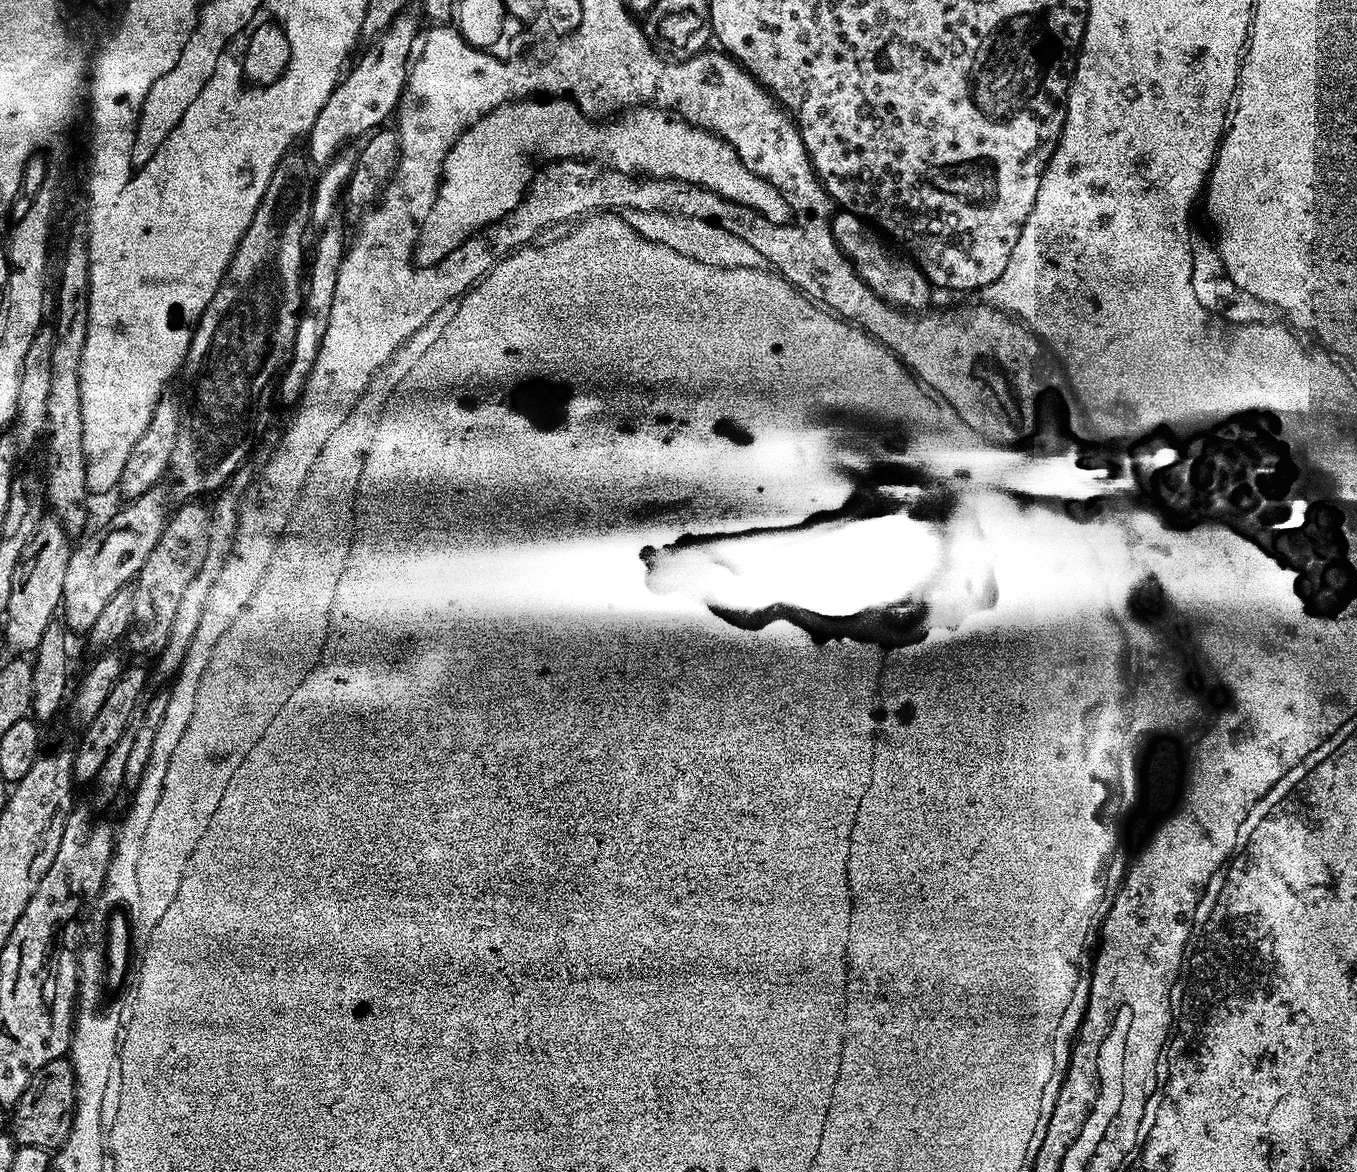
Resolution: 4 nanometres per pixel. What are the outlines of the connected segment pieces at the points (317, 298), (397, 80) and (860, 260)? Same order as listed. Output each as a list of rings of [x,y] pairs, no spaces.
[[[333,218],[329,224],[324,225],[318,236],[320,238],[316,242],[316,257],[313,260],[311,257],[310,265],[306,270],[306,291],[300,309],[298,330],[294,336],[292,357],[278,378],[280,400],[288,410],[295,409],[300,399],[304,397],[304,387],[308,384],[310,374],[314,370],[314,362],[318,358],[322,338],[326,338],[326,326],[330,326],[330,310],[334,307],[334,289],[338,287],[338,270],[342,266],[346,251],[344,228],[339,224],[339,219]]]
[[[412,10],[400,12],[394,22],[390,22],[390,26],[369,43],[372,45],[365,50],[360,61],[352,69],[347,69],[346,75],[337,83],[330,98],[326,98],[326,106],[322,106],[322,110],[307,129],[306,155],[313,165],[328,164],[355,136],[363,137],[379,129],[387,121],[384,119],[391,112],[393,115],[397,111],[408,82],[410,61],[414,56],[412,43],[415,42],[416,31],[420,28],[421,17],[417,16]]]
[[[840,210],[833,215],[831,226],[836,245],[856,267],[857,274],[870,286],[870,290],[874,290],[876,296],[894,308],[911,310],[916,314],[923,313],[929,307],[927,304],[932,300],[934,288],[924,272],[916,265],[915,260],[893,247],[867,220],[860,219],[853,212]]]

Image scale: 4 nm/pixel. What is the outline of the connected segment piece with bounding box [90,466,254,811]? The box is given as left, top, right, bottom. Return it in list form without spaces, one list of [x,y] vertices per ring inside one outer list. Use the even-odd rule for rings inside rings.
[[[245,466],[239,468],[232,475],[231,480],[224,485],[219,493],[214,507],[211,509],[212,522],[210,526],[210,542],[206,546],[206,559],[202,562],[198,574],[190,578],[190,586],[186,586],[182,594],[182,602],[178,606],[178,611],[174,617],[172,629],[170,629],[170,642],[160,651],[160,655],[155,657],[148,673],[148,682],[140,695],[138,706],[134,706],[134,711],[130,713],[130,719],[126,722],[126,730],[122,730],[122,738],[110,749],[110,754],[106,762],[102,762],[102,770],[98,770],[90,791],[92,791],[91,807],[95,810],[104,810],[110,807],[116,800],[122,786],[126,783],[124,771],[126,770],[126,761],[130,755],[130,750],[134,743],[134,733],[138,731],[138,726],[142,722],[144,705],[150,702],[153,692],[159,692],[179,673],[184,664],[186,654],[190,650],[190,642],[194,642],[194,634],[198,634],[198,626],[202,623],[202,610],[206,610],[206,601],[210,599],[210,589],[218,583],[218,577],[222,574],[222,566],[226,566],[226,558],[230,558],[230,550],[234,546],[234,538],[238,534],[238,522],[240,521],[240,509],[243,505],[245,496],[248,495],[249,488],[254,483],[254,472],[251,467]]]

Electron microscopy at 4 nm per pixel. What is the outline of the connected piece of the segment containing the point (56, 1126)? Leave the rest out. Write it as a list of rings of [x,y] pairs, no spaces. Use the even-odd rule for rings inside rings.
[[[61,1058],[46,1062],[30,1086],[22,1090],[22,1098],[10,1110],[12,1129],[10,1135],[19,1146],[38,1146],[49,1150],[59,1150],[68,1140],[72,1123],[76,1117],[76,1075],[71,1059]]]

